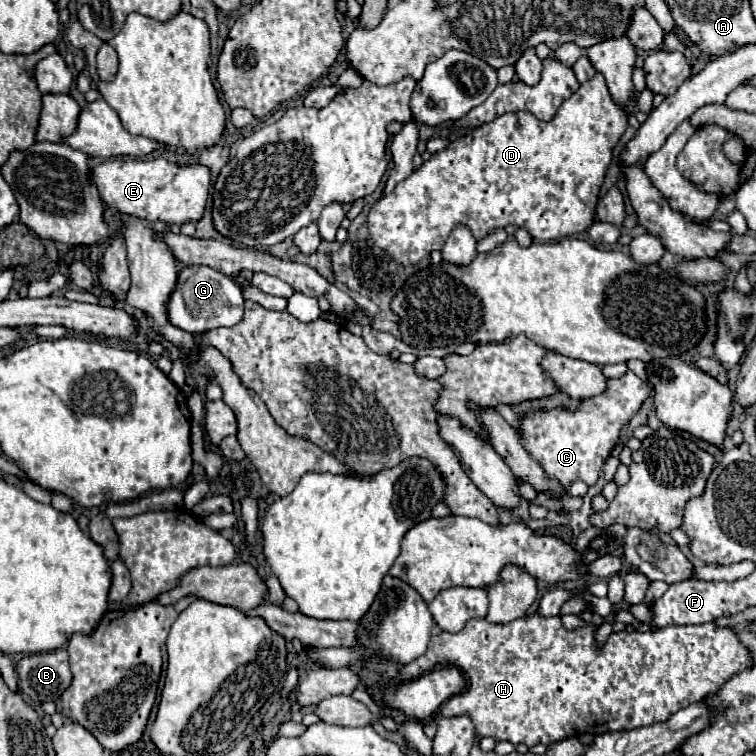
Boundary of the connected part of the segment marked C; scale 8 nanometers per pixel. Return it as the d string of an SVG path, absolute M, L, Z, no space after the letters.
M626 372L622 378L610 380L608 390L600 396L602 404L594 404L596 398L588 398L576 412L566 412L560 408L524 416L520 440L530 456L542 464L546 474L560 480L562 486L568 488L574 480L582 480L592 486L596 484L600 470L610 456L612 444L618 440L620 428L640 410L648 396L650 386L634 372Z

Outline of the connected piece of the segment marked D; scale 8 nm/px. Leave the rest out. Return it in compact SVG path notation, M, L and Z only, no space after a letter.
M600 74L584 82L558 110L554 120L540 122L528 112L510 112L494 122L474 128L462 138L430 156L406 180L398 182L392 194L382 196L368 214L368 228L374 244L386 250L398 264L410 266L444 246L456 224L466 224L476 238L484 238L494 228L514 224L526 228L536 242L552 242L564 236L580 234L594 224L594 208L600 186L608 172L612 150L628 126L628 116L608 94Z

